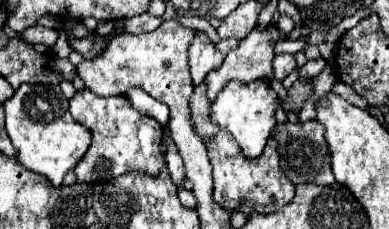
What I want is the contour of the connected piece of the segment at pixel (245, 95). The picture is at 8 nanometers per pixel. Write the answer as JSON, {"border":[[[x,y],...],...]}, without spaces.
{"border":[[[252,81],[252,83],[228,83],[224,91],[214,99],[212,103],[212,119],[218,121],[220,129],[226,129],[232,133],[236,143],[242,147],[242,153],[250,159],[258,157],[264,151],[264,145],[276,125],[276,107],[278,107],[278,95],[272,89],[270,81]]]}

